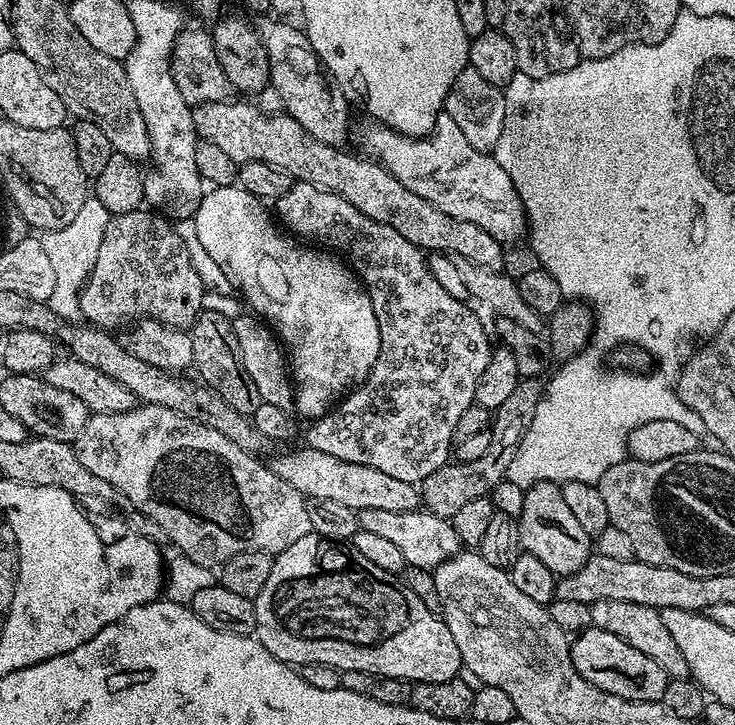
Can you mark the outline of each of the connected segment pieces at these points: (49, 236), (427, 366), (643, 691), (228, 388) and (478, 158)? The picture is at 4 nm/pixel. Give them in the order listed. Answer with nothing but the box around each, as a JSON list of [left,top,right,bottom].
[[39,196,111,322],[274,182,494,485],[571,627,670,704],[190,311,262,418],[354,114,528,242]]

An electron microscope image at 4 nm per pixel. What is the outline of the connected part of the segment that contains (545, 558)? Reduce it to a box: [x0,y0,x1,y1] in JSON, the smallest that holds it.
[518,480,594,578]

